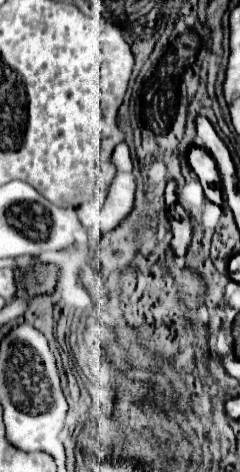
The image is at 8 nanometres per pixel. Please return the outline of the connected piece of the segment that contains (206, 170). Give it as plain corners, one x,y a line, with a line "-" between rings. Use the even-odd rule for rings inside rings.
190,146
190,150
188,150
188,164
194,170
194,174
198,176
200,184
204,188
206,200
210,200
214,204
222,202
222,196
212,194
212,190
220,186
220,174
218,174
216,162
212,160
212,156
204,148
200,148
200,146

